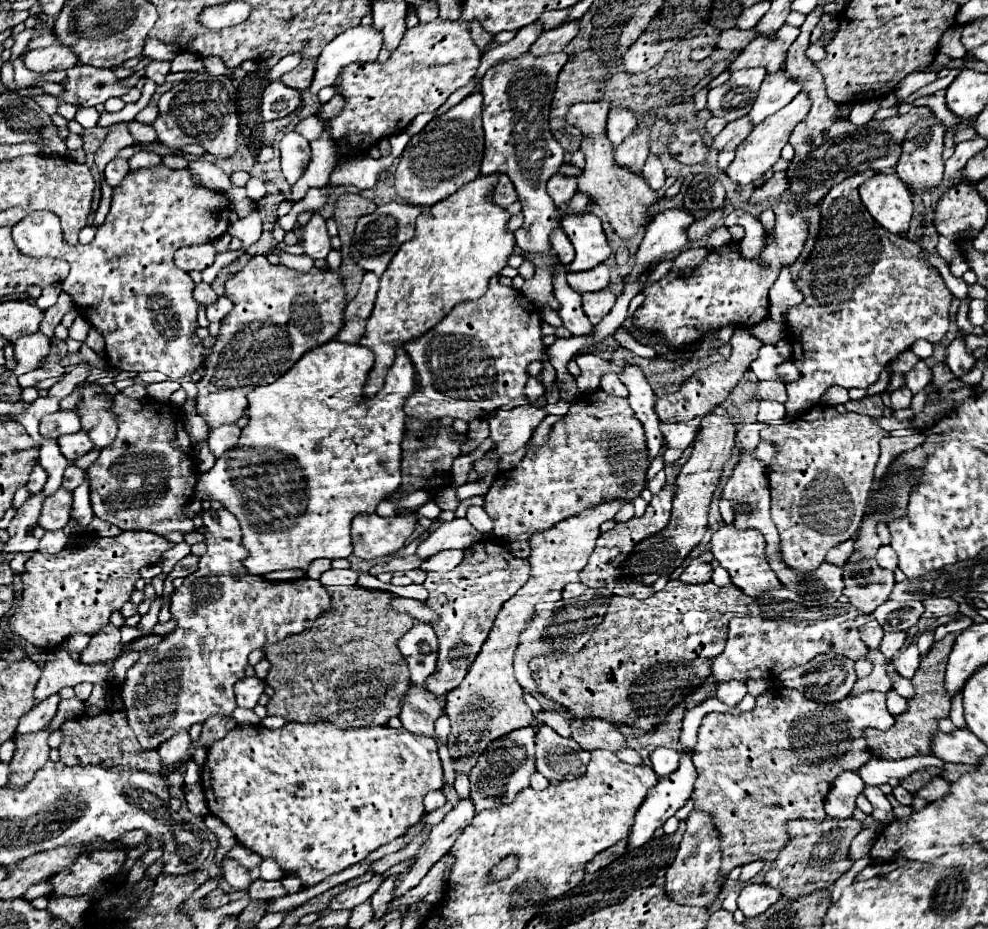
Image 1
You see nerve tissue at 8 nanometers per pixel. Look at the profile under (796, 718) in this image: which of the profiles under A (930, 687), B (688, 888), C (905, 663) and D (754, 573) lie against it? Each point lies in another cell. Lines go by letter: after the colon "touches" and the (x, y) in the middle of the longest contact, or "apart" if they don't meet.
A: touches (876, 729)
B: touches (719, 841)
C: apart
D: apart

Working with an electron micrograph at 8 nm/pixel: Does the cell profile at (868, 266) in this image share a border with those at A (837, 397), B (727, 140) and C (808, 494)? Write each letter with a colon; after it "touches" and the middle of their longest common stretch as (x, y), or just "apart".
A: touches (831, 387)
B: apart
C: touches (807, 410)

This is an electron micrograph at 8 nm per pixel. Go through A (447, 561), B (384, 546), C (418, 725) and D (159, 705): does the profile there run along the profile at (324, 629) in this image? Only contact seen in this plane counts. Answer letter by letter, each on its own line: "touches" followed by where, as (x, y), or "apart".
A: apart
B: apart
C: touches (402, 699)
D: touches (312, 624)

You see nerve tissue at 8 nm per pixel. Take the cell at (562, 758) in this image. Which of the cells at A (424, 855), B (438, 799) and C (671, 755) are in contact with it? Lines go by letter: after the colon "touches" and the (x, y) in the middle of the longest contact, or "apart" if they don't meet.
A: apart
B: apart
C: apart

